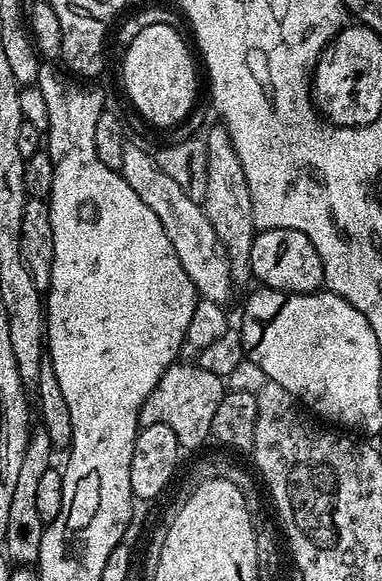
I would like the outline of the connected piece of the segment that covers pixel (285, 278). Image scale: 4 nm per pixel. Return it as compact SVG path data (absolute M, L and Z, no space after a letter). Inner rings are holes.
M263 228L256 233L254 245L251 246L252 279L258 285L274 288L286 294L308 294L316 292L325 283L325 267L319 258L319 250L311 246L311 238L299 230L290 228Z

